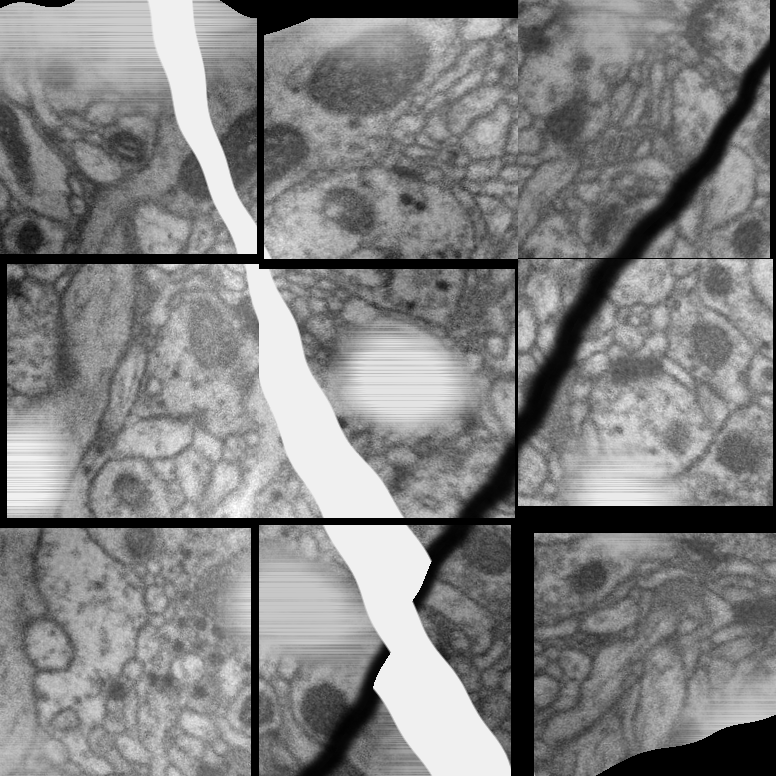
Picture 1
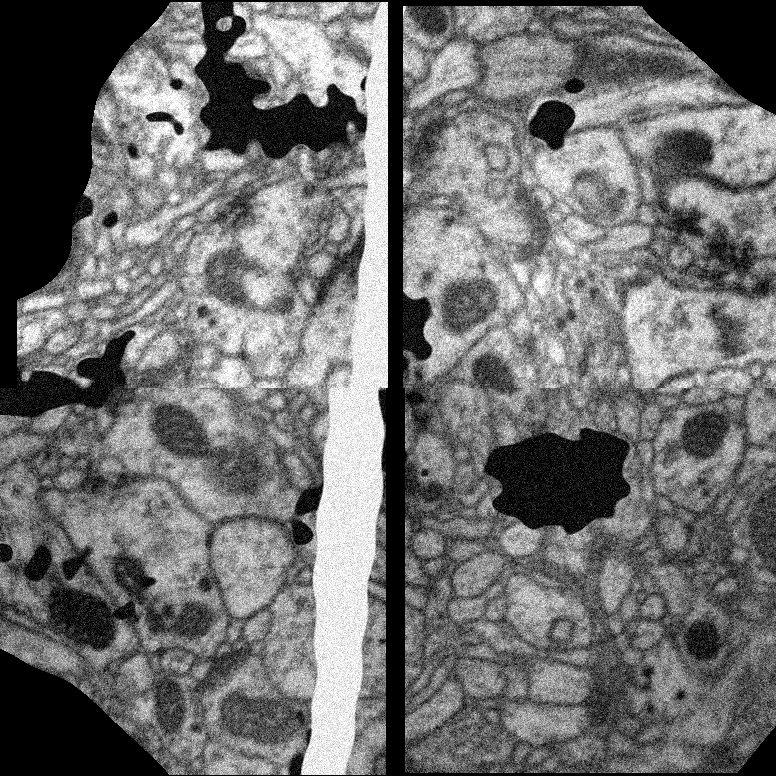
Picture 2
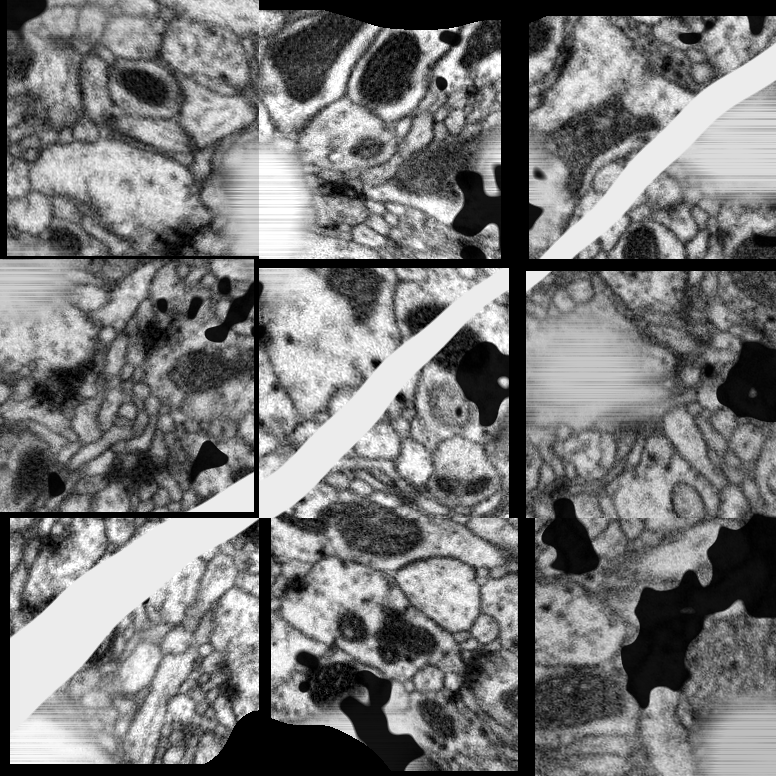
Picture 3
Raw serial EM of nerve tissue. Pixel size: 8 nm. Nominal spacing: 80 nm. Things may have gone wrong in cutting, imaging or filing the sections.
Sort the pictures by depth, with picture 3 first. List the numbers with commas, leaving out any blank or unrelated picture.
3, 2, 1

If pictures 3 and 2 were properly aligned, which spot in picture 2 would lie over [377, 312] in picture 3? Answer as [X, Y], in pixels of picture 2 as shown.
[456, 332]

